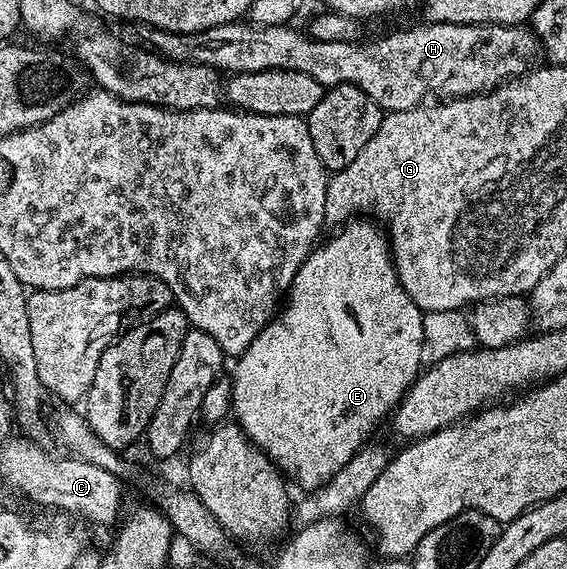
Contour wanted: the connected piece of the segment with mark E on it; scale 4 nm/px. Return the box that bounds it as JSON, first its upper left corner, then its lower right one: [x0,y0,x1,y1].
[232,221,424,493]

